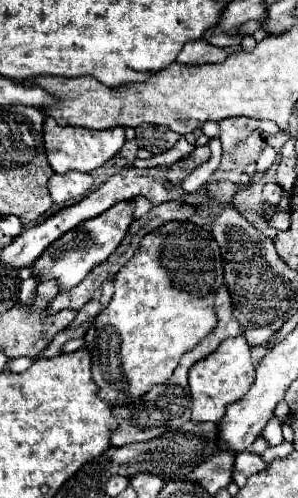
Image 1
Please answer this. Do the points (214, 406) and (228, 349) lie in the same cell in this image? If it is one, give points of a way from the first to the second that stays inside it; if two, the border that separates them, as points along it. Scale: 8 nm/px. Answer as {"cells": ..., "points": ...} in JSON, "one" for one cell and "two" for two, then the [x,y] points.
{"cells":"one","points":[[227,387]]}

